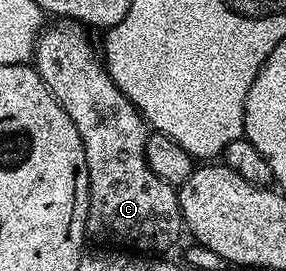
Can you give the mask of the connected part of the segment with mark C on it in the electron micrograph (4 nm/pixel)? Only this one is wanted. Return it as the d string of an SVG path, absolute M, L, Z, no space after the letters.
M59 18L51 23L44 27L35 41L33 67L53 94L53 98L57 98L65 114L69 114L73 126L77 126L77 134L81 134L91 191L91 201L87 207L87 236L100 240L100 245L130 250L135 254L163 254L178 238L179 232L184 231L183 215L179 209L176 185L157 178L157 174L147 168L145 144L149 125L135 109L133 102L129 102L129 98L125 98L125 94L121 94L121 90L113 82L96 41L94 44L87 37L88 29L78 20Z

